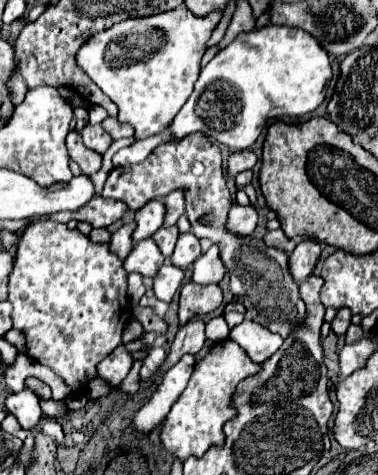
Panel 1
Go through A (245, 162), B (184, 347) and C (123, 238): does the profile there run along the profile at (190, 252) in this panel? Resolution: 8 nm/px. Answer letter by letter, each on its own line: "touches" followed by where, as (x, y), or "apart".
A: apart
B: apart
C: apart

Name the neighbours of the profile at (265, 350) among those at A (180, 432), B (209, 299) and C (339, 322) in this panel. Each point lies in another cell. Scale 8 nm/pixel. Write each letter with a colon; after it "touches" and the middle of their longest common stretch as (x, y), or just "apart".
A: touches (244, 350)
B: apart
C: apart

